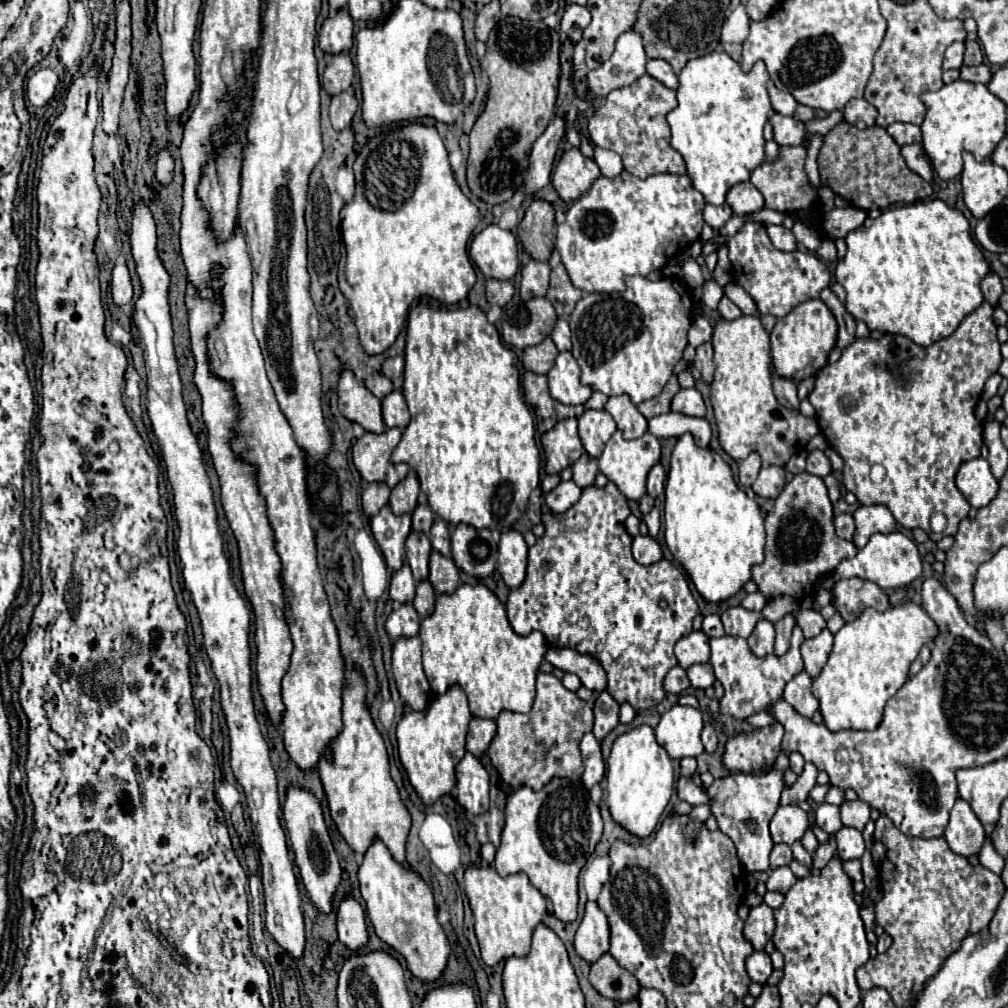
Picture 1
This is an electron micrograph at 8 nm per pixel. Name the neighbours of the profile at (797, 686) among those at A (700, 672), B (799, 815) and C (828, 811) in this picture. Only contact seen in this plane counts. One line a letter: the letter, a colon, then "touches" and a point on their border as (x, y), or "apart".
A: apart
B: apart
C: apart

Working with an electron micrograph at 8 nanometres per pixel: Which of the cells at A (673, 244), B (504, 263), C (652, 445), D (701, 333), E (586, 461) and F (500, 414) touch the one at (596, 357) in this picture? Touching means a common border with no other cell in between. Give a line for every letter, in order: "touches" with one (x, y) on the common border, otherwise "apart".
A: touches (617, 291)
B: apart
C: apart
D: touches (688, 330)
E: apart
F: apart

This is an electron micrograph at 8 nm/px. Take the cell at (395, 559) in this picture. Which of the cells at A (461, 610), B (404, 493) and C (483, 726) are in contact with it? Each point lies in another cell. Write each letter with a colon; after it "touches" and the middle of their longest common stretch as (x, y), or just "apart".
A: apart
B: touches (396, 513)
C: apart

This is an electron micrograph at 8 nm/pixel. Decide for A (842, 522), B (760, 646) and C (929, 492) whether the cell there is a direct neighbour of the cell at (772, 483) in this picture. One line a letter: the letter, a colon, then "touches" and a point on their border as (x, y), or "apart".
A: apart
B: apart
C: apart

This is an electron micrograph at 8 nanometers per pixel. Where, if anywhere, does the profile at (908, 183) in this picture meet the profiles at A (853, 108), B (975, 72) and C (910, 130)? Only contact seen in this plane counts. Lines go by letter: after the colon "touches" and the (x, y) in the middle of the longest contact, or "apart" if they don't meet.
A: touches (858, 127)
B: apart
C: touches (892, 137)

